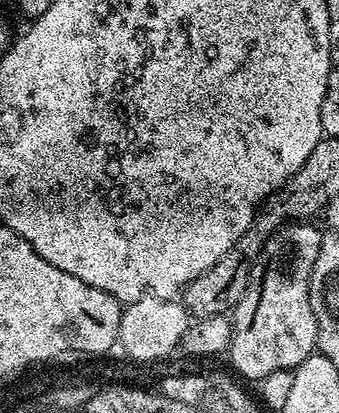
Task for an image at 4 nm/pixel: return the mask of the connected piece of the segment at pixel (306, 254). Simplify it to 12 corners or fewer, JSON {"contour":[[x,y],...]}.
{"contour":[[322,230],[267,238],[233,308],[234,374],[262,381],[317,351]]}

